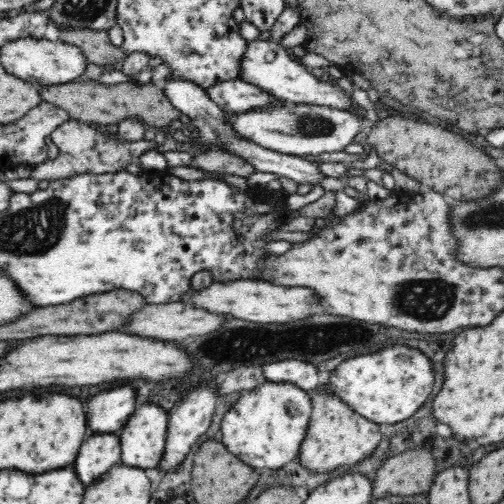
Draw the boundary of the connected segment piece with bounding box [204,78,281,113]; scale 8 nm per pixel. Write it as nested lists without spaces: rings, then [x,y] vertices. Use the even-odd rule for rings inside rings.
[[[228,79],[225,82],[204,89],[208,97],[226,113],[242,113],[265,105],[280,105],[272,95],[260,88],[243,82],[242,79]]]

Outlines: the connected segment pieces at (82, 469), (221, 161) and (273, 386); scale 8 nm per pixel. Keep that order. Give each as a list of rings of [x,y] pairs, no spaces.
[[[118,433],[94,434],[82,442],[80,454],[74,460],[74,468],[78,478],[84,484],[90,484],[120,462],[121,444]]]
[[[208,151],[193,156],[190,166],[195,166],[204,172],[216,172],[222,174],[234,174],[249,178],[258,170],[247,160],[228,151]]]
[[[266,382],[244,394],[222,420],[222,442],[254,468],[282,468],[298,454],[306,436],[312,401],[292,382]]]

